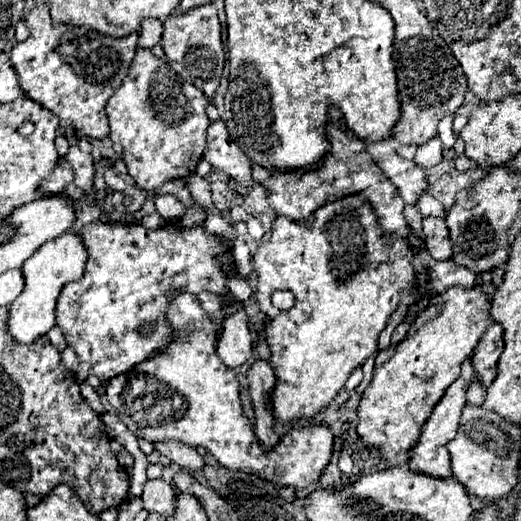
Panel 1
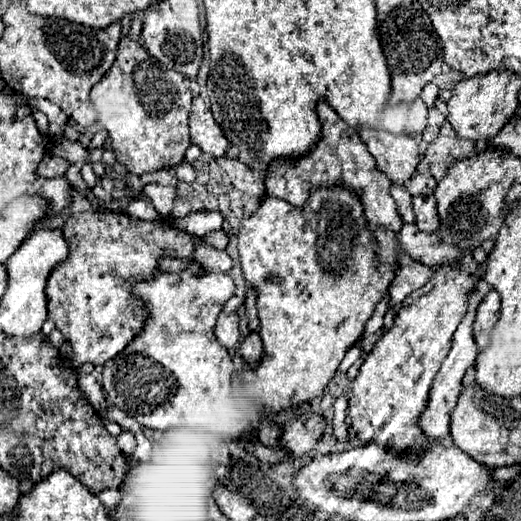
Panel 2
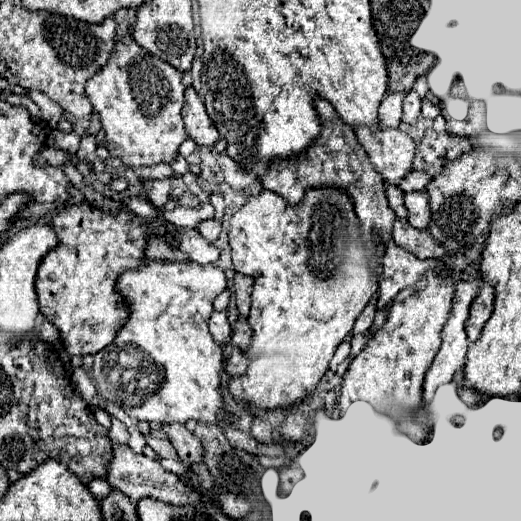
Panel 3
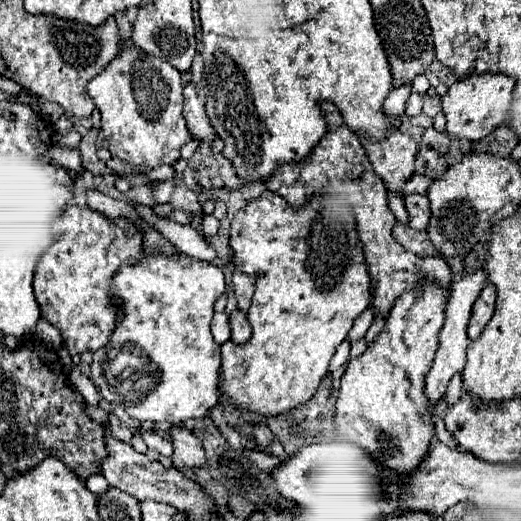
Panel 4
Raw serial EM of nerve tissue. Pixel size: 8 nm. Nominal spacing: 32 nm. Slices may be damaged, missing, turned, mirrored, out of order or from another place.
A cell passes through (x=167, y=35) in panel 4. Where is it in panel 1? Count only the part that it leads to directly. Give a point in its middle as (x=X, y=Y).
(x=192, y=42)

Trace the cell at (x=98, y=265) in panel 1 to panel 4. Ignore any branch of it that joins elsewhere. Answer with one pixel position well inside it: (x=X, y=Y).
(x=71, y=283)

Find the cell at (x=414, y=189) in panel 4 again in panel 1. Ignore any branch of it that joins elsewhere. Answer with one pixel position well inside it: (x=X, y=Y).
(x=429, y=208)

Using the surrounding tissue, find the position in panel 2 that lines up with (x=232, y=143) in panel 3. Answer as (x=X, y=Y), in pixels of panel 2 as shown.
(x=239, y=150)

